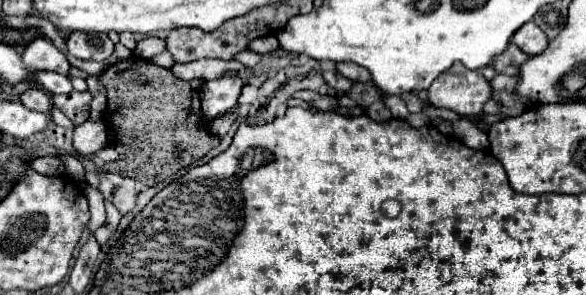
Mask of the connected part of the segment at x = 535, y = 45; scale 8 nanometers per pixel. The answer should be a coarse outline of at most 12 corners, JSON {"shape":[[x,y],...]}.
{"shape":[[536,23],[522,25],[512,41],[526,53],[538,55],[548,37]]}

